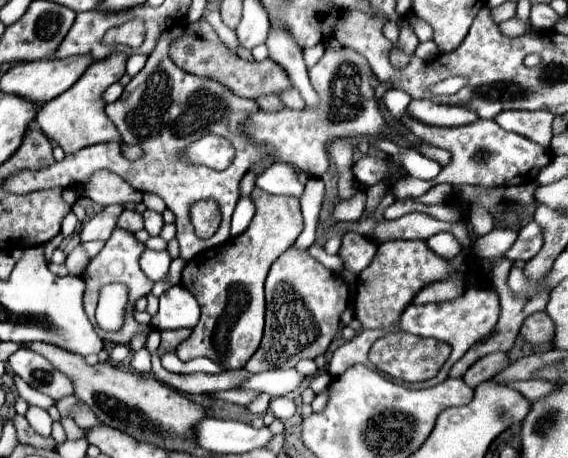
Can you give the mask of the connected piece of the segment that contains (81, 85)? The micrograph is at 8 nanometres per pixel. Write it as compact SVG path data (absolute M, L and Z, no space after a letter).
M112 54L106 60L90 64L90 68L86 68L86 72L78 78L76 84L72 84L66 92L62 92L58 98L50 100L48 104L44 104L40 108L40 114L36 116L36 122L42 128L42 132L52 142L56 142L64 152L76 152L84 146L118 140L120 134L118 134L116 126L104 114L102 92L110 84L118 82L124 76L124 64L126 64L124 54Z

